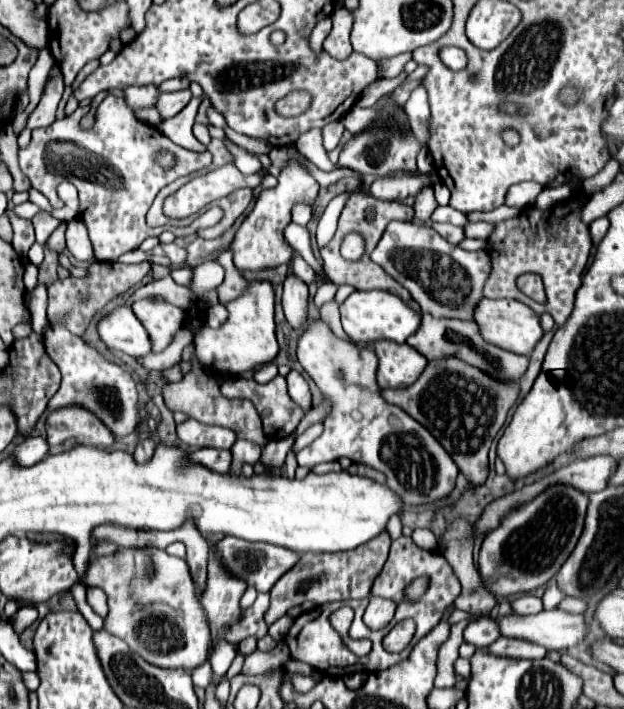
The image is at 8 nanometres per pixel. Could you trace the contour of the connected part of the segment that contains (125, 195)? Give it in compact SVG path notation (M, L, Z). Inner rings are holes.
M109 95L97 107L93 127L83 129L81 119L87 113L89 105L81 105L73 115L55 121L51 127L35 129L31 143L19 149L19 167L31 187L41 191L55 209L63 207L57 195L59 183L73 183L79 191L81 217L89 223L95 259L115 261L119 255L137 249L147 237L157 237L165 231L165 227L153 229L145 223L145 215L157 191L183 175L205 169L211 163L211 153L193 153L171 143L155 127L137 121L123 97ZM161 151L171 151L175 155L175 167L159 167L157 155Z

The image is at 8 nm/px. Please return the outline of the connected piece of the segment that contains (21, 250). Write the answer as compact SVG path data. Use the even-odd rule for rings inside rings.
M9 209L7 213L9 213L9 217L11 217L11 225L13 225L13 231L15 231L15 235L13 235L13 241L11 241L11 243L13 243L15 251L25 259L25 257L27 257L27 253L29 253L29 249L31 249L31 245L35 243L33 225L31 225L31 221L25 221L25 219L15 217L11 209Z

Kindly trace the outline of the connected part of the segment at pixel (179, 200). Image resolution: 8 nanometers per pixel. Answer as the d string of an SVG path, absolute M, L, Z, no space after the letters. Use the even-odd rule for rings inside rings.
M233 163L223 165L211 173L205 173L201 177L191 179L187 185L183 185L177 193L167 197L165 201L165 215L169 217L187 217L203 209L205 205L213 203L215 199L227 197L231 191L241 187L255 189L261 185L263 175L243 175Z

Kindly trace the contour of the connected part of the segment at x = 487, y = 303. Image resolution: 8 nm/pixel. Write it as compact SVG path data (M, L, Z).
M483 299L475 311L475 321L481 327L481 335L485 341L519 355L529 355L543 337L543 327L535 311L513 299Z

